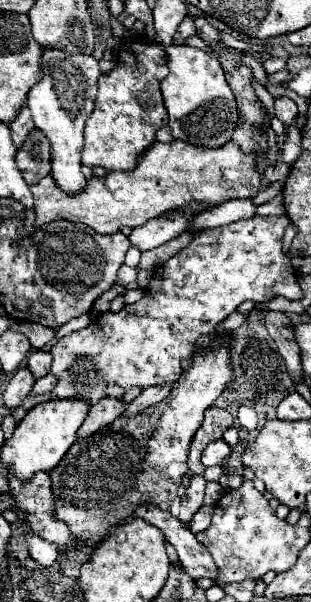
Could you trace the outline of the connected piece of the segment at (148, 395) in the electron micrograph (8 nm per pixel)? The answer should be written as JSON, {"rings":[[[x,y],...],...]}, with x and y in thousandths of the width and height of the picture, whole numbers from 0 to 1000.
{"rings":[[[476,643],[463,646],[424,669],[412,669],[405,683],[392,686],[392,693],[424,693],[424,689],[444,689],[457,686],[469,676],[495,673],[495,669],[514,669],[540,653],[547,653],[553,643]]]}

